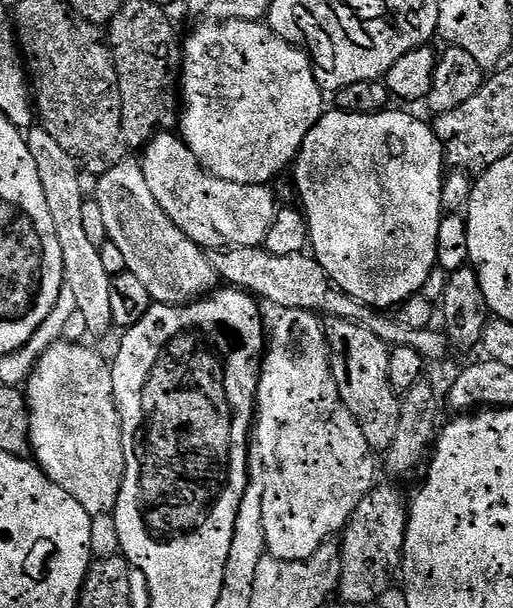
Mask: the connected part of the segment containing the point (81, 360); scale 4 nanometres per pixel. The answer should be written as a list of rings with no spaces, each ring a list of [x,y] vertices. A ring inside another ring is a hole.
[[[64,339],[56,341],[39,359],[28,380],[25,381],[23,385],[23,392],[29,407],[29,443],[36,464],[41,466],[41,470],[43,470],[54,483],[59,487],[63,487],[63,491],[67,491],[67,495],[71,495],[71,499],[79,502],[80,506],[83,507],[90,516],[94,517],[96,515],[110,514],[117,505],[118,493],[121,490],[122,479],[125,477],[126,453],[123,451],[121,416],[117,413],[117,400],[113,394],[113,370],[108,360],[104,361],[95,350],[88,349],[87,346],[88,344],[85,343],[77,344]]]

